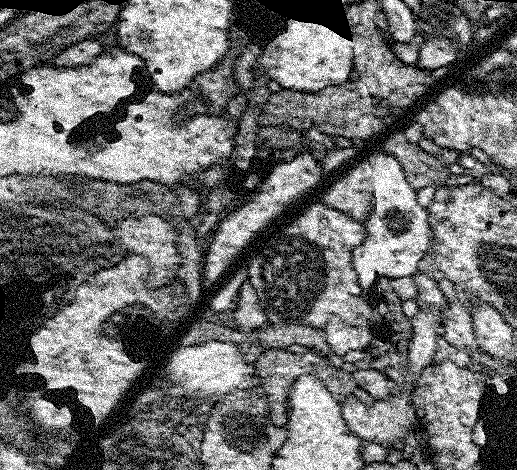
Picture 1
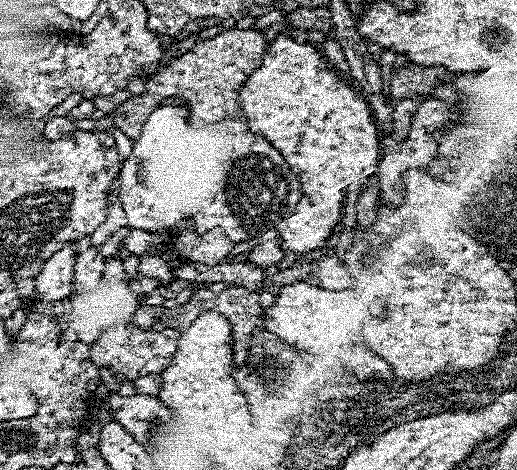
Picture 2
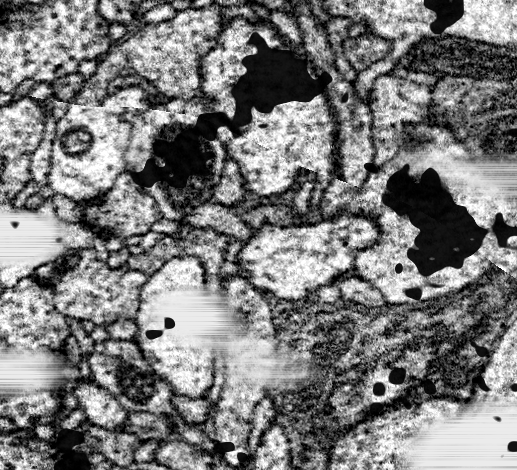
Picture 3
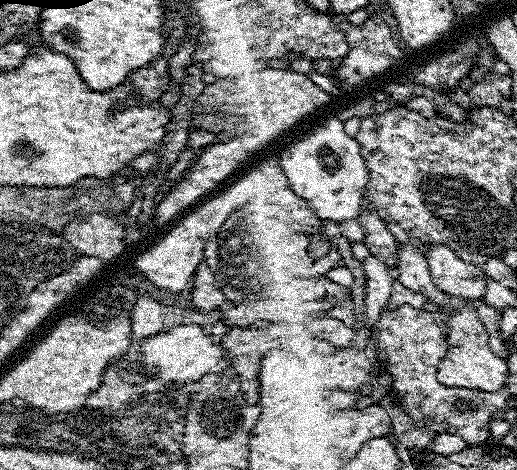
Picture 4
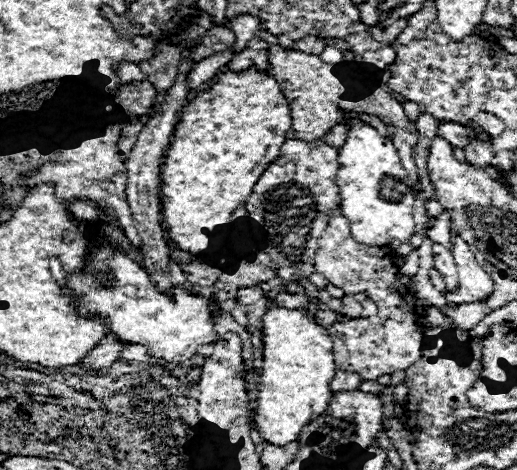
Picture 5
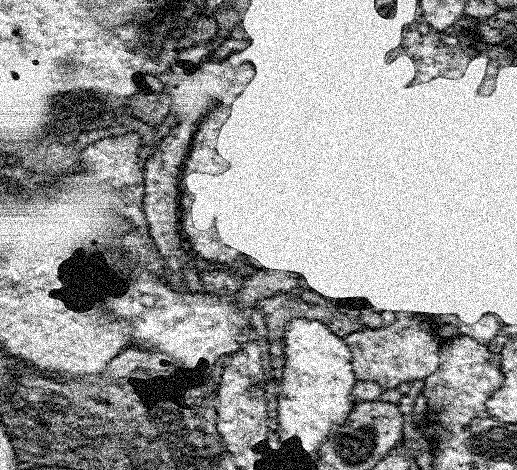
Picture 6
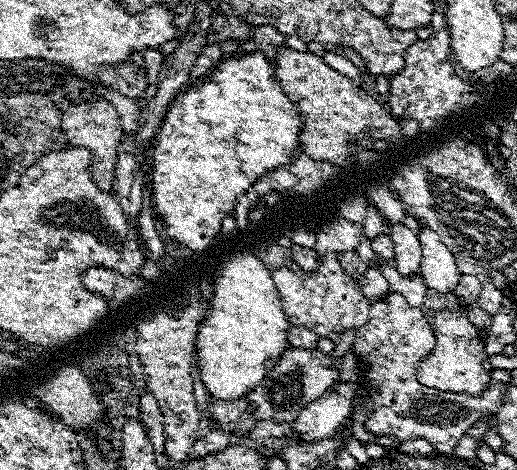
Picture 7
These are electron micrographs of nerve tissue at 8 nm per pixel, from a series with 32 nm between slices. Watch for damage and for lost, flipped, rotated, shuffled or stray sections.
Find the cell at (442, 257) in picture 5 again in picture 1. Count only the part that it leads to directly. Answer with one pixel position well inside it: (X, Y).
(458, 321)

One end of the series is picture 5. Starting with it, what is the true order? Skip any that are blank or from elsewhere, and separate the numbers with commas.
5, 6, 3, 7, 2, 1, 4

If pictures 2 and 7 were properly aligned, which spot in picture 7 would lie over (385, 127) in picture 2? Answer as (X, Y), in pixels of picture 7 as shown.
(148, 130)

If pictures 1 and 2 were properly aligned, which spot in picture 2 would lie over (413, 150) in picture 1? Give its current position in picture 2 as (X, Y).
(136, 100)

